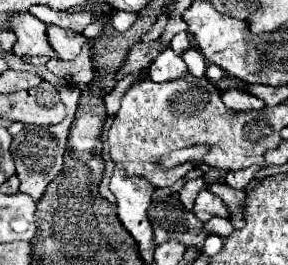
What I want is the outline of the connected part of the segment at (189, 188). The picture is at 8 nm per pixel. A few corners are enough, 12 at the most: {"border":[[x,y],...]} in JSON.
{"border":[[203,177],[189,179],[181,191],[181,203],[191,211],[197,193],[205,187]]}

